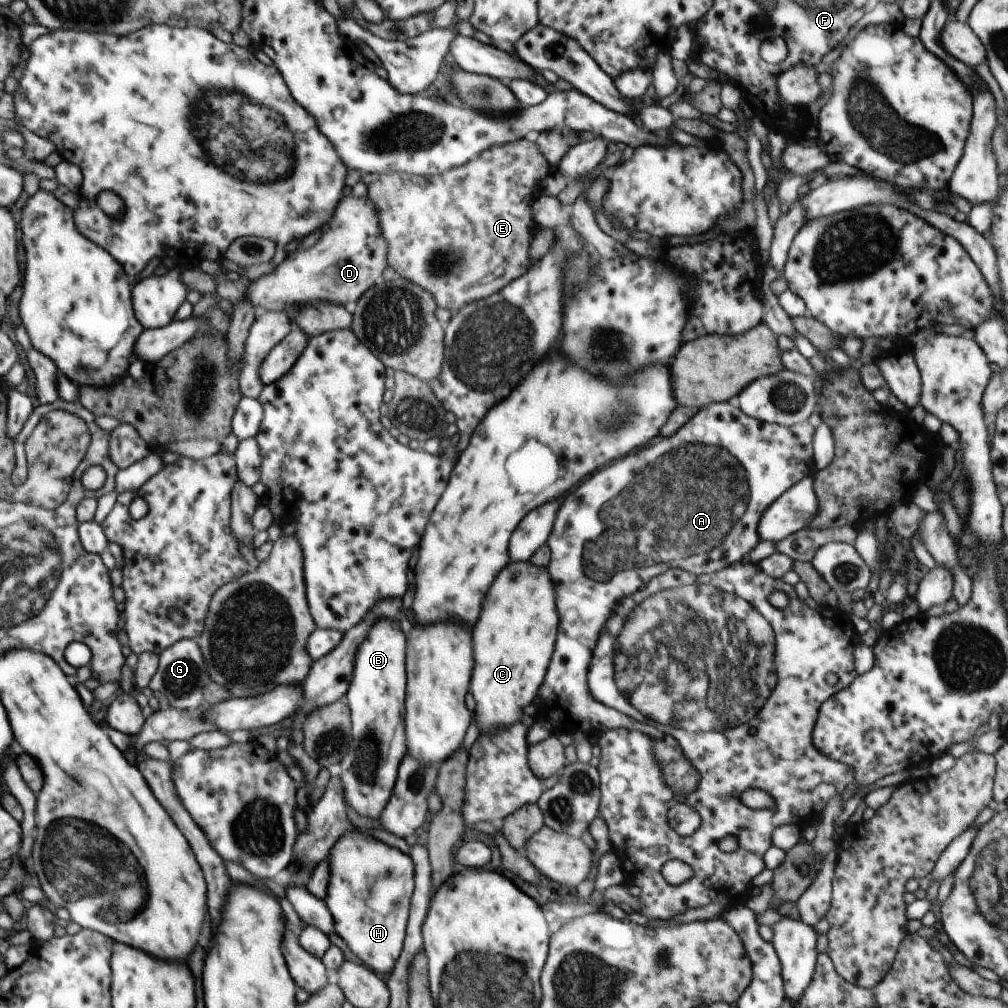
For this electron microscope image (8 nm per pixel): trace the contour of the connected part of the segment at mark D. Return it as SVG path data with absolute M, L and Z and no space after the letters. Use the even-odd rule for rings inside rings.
M354 195L341 198L333 217L322 230L316 246L298 250L272 272L262 275L247 288L247 299L260 311L284 311L293 320L293 310L315 300L344 304L360 298L376 284L389 266L388 243L379 227L379 212L367 197Z

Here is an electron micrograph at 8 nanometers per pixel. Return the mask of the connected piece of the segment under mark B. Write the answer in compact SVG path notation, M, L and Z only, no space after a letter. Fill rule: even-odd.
M383 617L371 625L367 639L359 646L355 656L354 672L344 700L351 710L351 748L344 755L341 783L345 800L360 816L380 818L386 803L393 795L397 770L407 751L404 715L407 674L406 642L407 637L400 630L399 623Z

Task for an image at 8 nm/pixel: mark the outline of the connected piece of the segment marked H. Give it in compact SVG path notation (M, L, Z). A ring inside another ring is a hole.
M357 828L336 840L328 856L330 876L324 901L334 917L335 932L357 960L381 976L394 968L403 951L415 887L413 860ZM370 894L376 894L376 908L368 904Z

